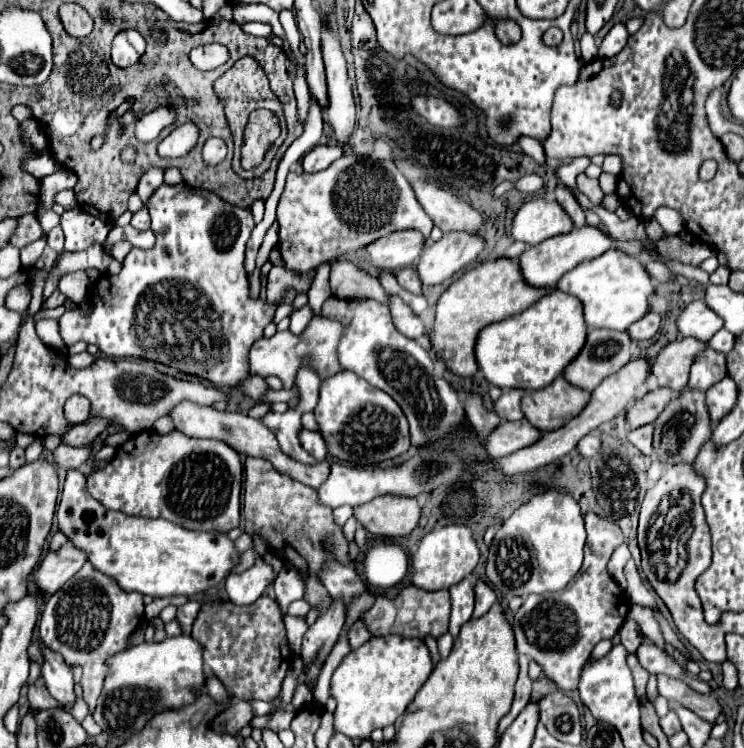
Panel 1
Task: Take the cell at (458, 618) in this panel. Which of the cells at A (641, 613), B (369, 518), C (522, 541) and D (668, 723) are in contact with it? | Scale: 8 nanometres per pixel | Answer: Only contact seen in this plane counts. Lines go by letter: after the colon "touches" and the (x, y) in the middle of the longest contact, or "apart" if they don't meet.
A: apart
B: apart
C: apart
D: apart

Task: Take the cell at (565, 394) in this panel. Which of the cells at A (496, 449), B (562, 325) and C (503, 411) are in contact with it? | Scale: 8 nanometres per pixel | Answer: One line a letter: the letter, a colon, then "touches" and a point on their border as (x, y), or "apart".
A: touches (532, 424)
B: touches (544, 387)
C: touches (520, 404)

